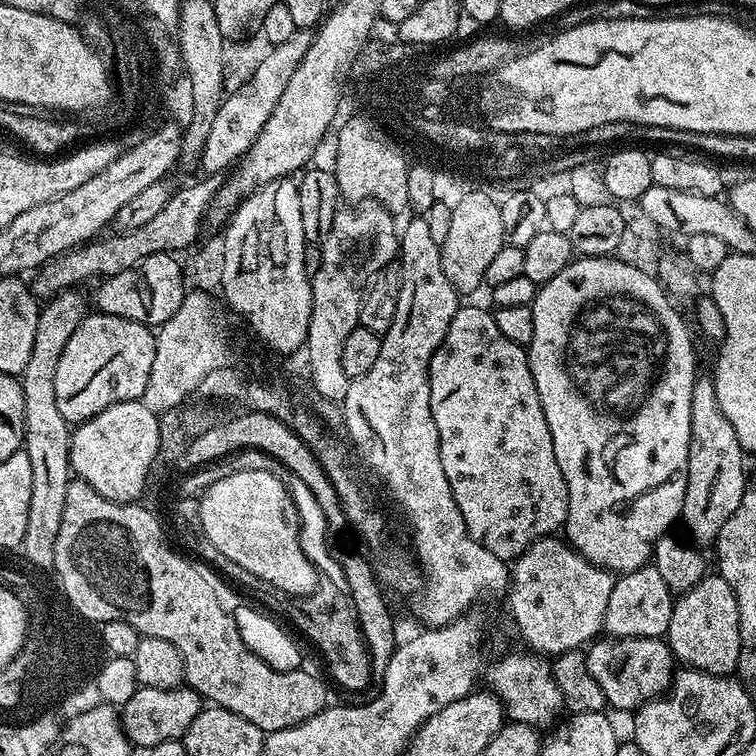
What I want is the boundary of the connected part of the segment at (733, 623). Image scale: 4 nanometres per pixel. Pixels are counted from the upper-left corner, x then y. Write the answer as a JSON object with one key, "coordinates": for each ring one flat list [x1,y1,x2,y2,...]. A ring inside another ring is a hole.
{"coordinates":[[708,574,691,590,677,595,666,639,681,665,715,676,732,676,740,666,740,619,738,598,734,598,730,582,718,574]]}

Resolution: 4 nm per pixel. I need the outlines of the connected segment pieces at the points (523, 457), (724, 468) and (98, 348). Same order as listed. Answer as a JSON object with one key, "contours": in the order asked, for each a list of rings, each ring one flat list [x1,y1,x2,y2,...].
{"contours":[[[457,307,454,318,448,327,442,346,432,356,428,371,430,386,430,410,434,414,434,426,438,426,438,442,442,470,446,470,446,482,450,482,450,490,454,494,454,502,458,502,458,510,462,510,462,518,468,527,468,533,490,554,505,562,515,561,535,540,544,536,559,533,568,517,568,491,562,478,562,470,554,458,554,442,550,438,550,426,546,426,546,414,542,414,542,402,538,398,538,386,534,386,534,374,530,370,530,362,525,345,510,342,498,330,498,322,494,322,492,312,484,308]],[[697,375,690,402,690,454,688,455,688,481,686,498,682,502,682,524,688,527,691,539,697,545,711,545,726,526,726,518,738,510,744,497,744,459,746,453,734,434,734,426,722,414,716,401,711,375]],[[96,312,84,317,84,321,70,334,62,358,58,358,58,374,54,374,54,394,58,398,58,410,69,425,75,426,84,420,94,418,102,410,118,402,141,399,150,380,154,365,156,338,153,329,130,318,118,318,105,312]]]}

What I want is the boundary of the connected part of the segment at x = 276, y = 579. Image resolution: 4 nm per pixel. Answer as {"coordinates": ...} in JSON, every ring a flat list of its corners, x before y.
{"coordinates":[[250,470,249,472,233,472,229,477,205,487,199,497,200,525,208,536,208,541,230,562,242,566,242,570,249,577,257,576,264,584,285,592,288,598,308,596,318,583,318,571,311,559,303,553,300,545,300,520,301,513,296,511,295,499,288,492,288,488,282,480,273,474,264,473,262,470]]}

